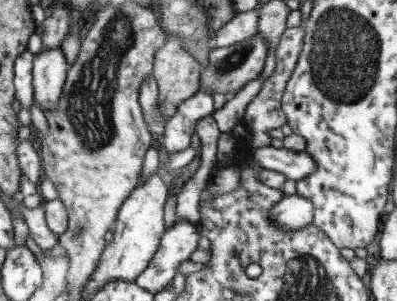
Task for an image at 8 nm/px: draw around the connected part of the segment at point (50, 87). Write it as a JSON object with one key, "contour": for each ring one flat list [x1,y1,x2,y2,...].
{"contour":[[60,47,35,54,34,100,47,112,59,104,66,87,70,67]]}

